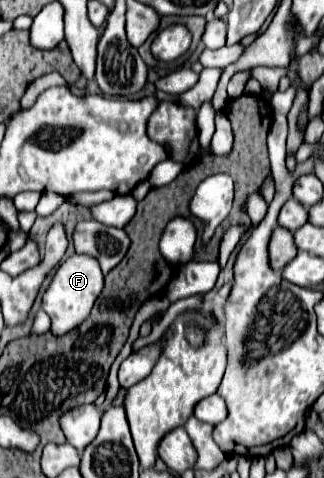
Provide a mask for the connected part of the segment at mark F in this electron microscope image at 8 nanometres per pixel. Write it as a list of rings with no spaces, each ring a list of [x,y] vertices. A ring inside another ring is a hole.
[[[86,254],[68,256],[56,270],[50,288],[42,298],[42,310],[52,318],[52,328],[50,328],[52,334],[62,336],[72,328],[76,328],[78,324],[82,324],[88,318],[102,288],[104,288],[104,274],[100,270],[100,264],[96,264],[92,256]]]

